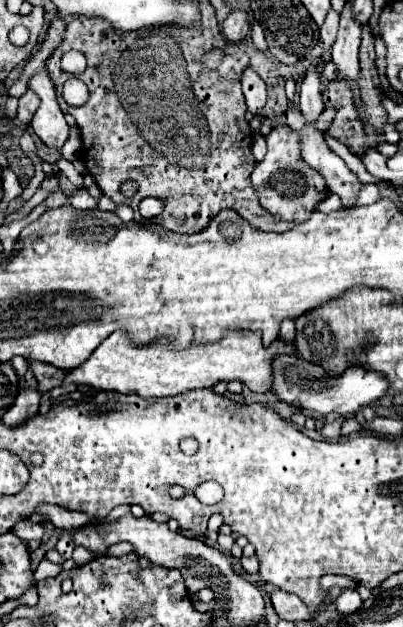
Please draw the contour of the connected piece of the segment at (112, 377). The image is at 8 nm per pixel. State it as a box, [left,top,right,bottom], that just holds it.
[65,332,295,398]

